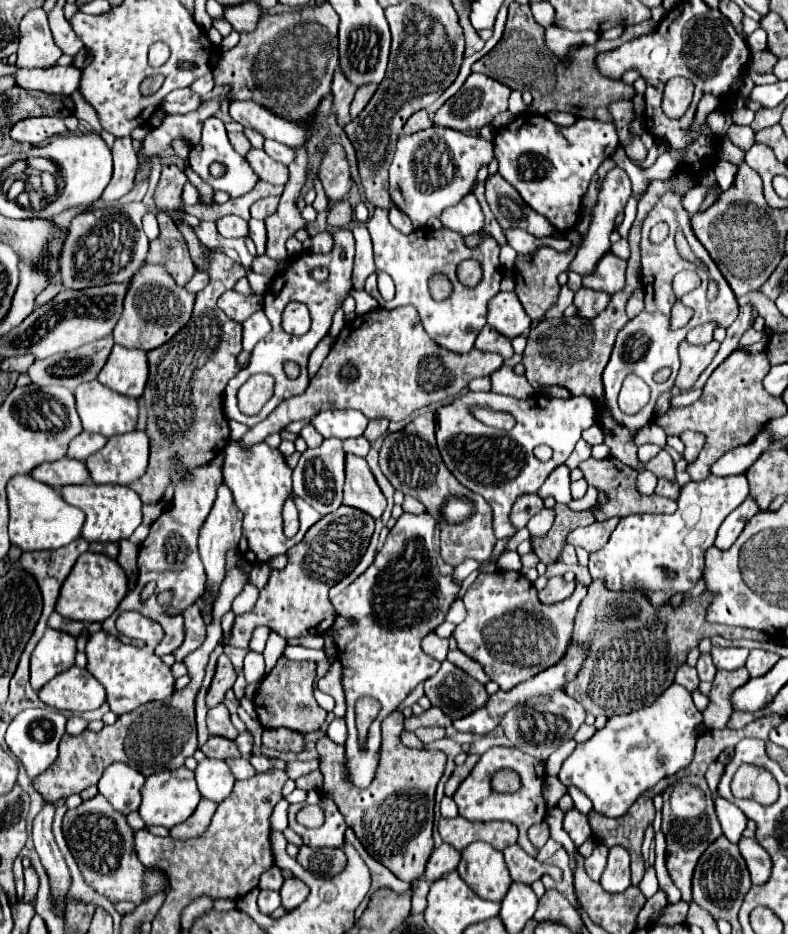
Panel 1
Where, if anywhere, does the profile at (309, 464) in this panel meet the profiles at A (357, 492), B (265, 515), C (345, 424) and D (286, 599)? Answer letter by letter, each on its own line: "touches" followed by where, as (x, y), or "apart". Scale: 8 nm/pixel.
A: touches (344, 479)
B: touches (302, 497)
C: touches (333, 437)
D: touches (333, 512)

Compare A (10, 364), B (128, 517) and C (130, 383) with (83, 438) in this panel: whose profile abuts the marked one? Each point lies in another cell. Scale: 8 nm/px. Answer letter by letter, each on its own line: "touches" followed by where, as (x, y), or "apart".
A: apart
B: apart
C: apart

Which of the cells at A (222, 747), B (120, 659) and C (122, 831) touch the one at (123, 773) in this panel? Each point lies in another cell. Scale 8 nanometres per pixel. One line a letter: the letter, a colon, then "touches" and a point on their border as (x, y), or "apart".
A: apart
B: apart
C: touches (112, 805)

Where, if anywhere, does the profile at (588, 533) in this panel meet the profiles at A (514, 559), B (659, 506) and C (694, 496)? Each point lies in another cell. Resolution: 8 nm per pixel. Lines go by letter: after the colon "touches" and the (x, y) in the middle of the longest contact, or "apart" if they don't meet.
A: apart
B: touches (608, 518)
C: touches (608, 538)

